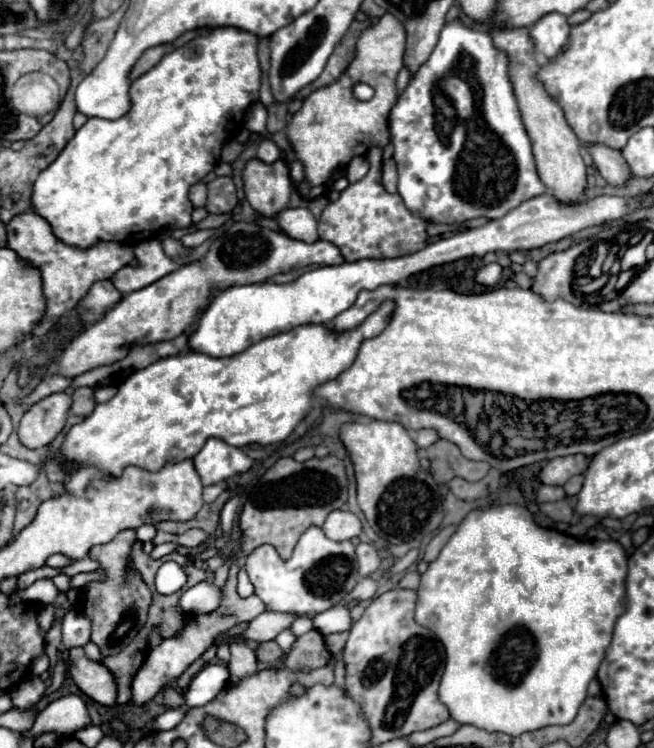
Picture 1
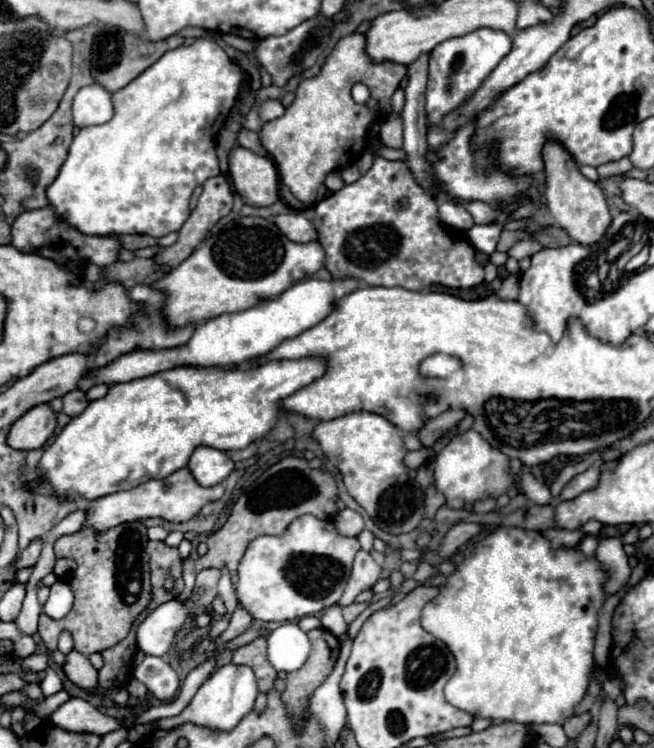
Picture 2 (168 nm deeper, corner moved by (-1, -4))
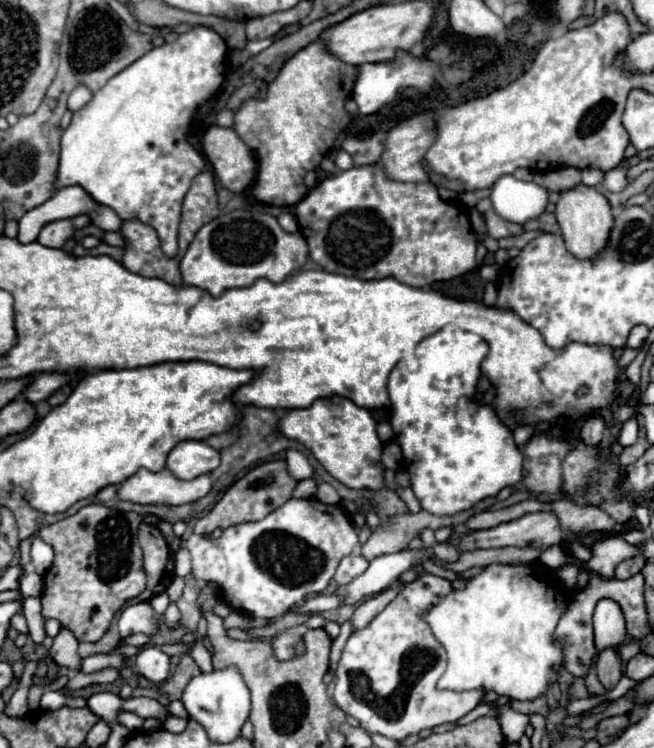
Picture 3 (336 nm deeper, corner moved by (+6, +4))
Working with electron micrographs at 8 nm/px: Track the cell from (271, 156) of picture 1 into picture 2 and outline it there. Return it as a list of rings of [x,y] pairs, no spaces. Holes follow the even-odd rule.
[[[242,129],[238,133],[238,143],[254,153],[260,153],[260,155],[266,155],[268,157],[268,151],[262,147],[262,141],[260,141],[260,135],[254,133],[254,131],[248,131],[248,129]]]

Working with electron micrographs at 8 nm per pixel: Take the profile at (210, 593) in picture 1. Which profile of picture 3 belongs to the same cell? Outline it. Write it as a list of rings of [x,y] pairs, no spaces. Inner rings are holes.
[[[137,603],[123,609],[117,621],[119,635],[125,639],[133,633],[145,633],[151,635],[157,631],[157,615],[149,603]]]

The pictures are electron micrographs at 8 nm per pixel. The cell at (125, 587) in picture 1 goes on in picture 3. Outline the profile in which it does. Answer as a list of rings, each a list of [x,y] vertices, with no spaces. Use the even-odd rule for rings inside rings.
[[[93,503],[59,523],[43,527],[41,537],[55,549],[53,565],[43,577],[43,617],[67,625],[79,641],[99,641],[125,601],[145,589],[143,555],[129,513]]]

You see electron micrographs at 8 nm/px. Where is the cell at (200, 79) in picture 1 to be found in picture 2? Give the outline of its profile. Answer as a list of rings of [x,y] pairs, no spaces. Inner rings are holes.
[[[196,39],[194,45],[182,45],[178,49],[172,49],[172,51],[166,51],[154,65],[150,65],[150,69],[146,69],[142,75],[138,75],[134,81],[130,81],[130,85],[122,87],[120,91],[116,91],[112,95],[112,101],[114,101],[114,117],[104,123],[104,125],[92,125],[92,127],[84,127],[80,129],[80,133],[74,137],[72,145],[70,145],[70,151],[68,151],[68,157],[64,161],[64,165],[60,167],[60,173],[58,177],[48,185],[46,189],[46,197],[50,201],[50,205],[56,209],[58,217],[68,223],[70,227],[78,229],[80,233],[84,235],[102,235],[102,237],[122,237],[122,235],[150,235],[150,237],[164,237],[172,231],[180,231],[180,227],[184,225],[184,221],[188,219],[190,215],[190,197],[192,197],[192,191],[204,183],[206,179],[210,177],[216,177],[220,175],[220,169],[218,169],[218,157],[216,157],[216,149],[214,149],[214,137],[218,135],[220,127],[224,125],[224,119],[228,117],[230,109],[234,107],[242,87],[248,85],[248,75],[246,71],[236,65],[234,61],[228,59],[228,55],[222,51],[222,47],[218,43],[214,43],[212,39]]]

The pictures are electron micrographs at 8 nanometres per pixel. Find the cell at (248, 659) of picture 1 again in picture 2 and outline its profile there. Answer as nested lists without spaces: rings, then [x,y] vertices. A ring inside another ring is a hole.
[[[228,663],[220,669],[216,669],[210,675],[210,679],[206,679],[200,685],[198,693],[194,695],[190,705],[180,715],[170,717],[170,719],[156,719],[154,731],[156,729],[170,731],[170,729],[174,729],[174,725],[182,725],[186,721],[196,723],[196,725],[210,725],[210,729],[234,729],[234,725],[238,725],[238,721],[254,707],[256,693],[258,693],[258,685],[256,685],[254,671],[248,665]]]

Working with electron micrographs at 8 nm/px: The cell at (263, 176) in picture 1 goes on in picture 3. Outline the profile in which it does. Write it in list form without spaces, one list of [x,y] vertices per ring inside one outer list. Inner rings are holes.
[[[211,125],[203,133],[203,153],[209,159],[215,177],[233,193],[243,193],[255,179],[255,161],[251,149],[239,141],[237,133],[227,127]]]

